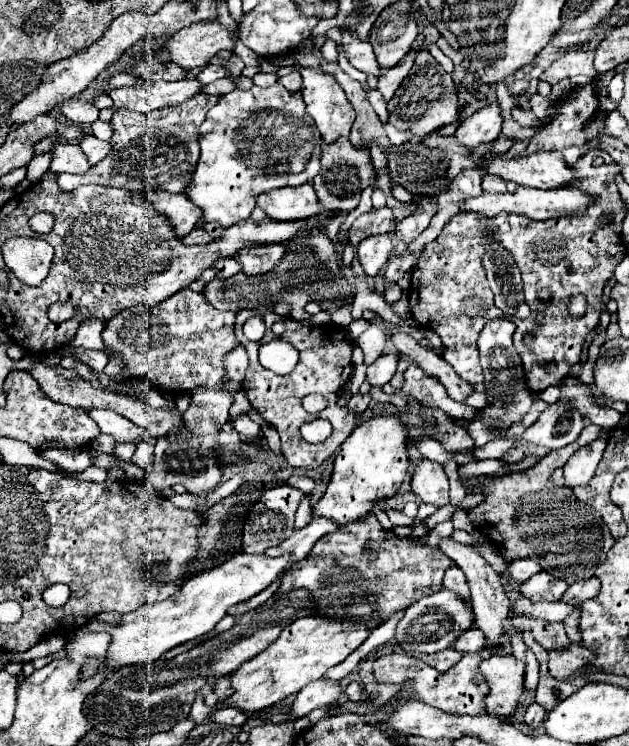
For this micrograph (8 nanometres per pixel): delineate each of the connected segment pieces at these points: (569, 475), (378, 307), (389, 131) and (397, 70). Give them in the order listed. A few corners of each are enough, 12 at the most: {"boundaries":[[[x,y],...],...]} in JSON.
{"boundaries":[[[599,438],[573,452],[563,466],[565,486],[593,478],[607,440]],[[353,260],[357,278],[353,292],[353,320],[373,310],[391,324],[419,328],[413,318],[399,318],[391,306],[369,288],[365,272]],[[389,123],[383,127],[393,146],[413,138],[409,130],[399,130]],[[421,46],[413,48],[397,66],[383,72],[379,90],[391,100],[409,76]]]}

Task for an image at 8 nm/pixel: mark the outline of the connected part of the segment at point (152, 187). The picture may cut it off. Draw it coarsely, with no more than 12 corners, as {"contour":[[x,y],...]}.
{"contour":[[197,94],[151,114],[115,110],[111,152],[59,186],[185,194],[199,126]]}

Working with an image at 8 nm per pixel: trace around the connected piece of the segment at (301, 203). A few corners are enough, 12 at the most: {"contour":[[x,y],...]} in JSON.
{"contour":[[313,184],[277,188],[257,198],[275,220],[321,212]]}

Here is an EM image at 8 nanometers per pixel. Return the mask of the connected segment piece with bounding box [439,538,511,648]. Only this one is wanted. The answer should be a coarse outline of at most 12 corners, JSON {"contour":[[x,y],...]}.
{"contour":[[451,538],[439,548],[463,568],[475,624],[501,646],[511,602],[497,572]]}

